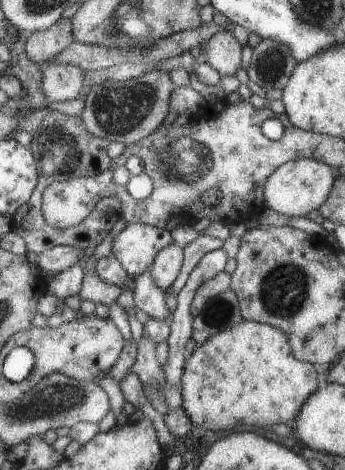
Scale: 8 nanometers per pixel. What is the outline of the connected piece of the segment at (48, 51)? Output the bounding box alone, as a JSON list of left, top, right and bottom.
[25,17,73,63]

